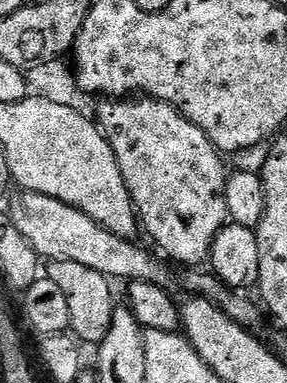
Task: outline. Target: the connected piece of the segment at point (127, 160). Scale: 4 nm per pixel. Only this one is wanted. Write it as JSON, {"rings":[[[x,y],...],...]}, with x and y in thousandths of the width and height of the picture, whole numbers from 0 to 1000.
{"rings":[[[366,256],[348,264],[331,313],[355,337],[383,339],[373,363],[401,392],[429,475],[463,520],[488,582],[519,616],[631,695],[700,695],[742,666],[742,634],[798,574],[784,525],[791,446],[774,399],[725,360],[613,282],[530,256]]]}

